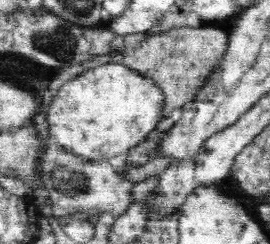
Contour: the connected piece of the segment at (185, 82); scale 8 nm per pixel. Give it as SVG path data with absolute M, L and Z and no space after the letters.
M184 26L170 30L171 32L159 32L159 36L147 39L147 42L143 42L139 48L127 53L120 60L123 65L143 72L145 76L151 74L151 78L159 80L157 84L167 96L165 117L169 117L174 109L184 109L195 99L209 72L214 72L220 64L229 44L229 32L217 28Z

